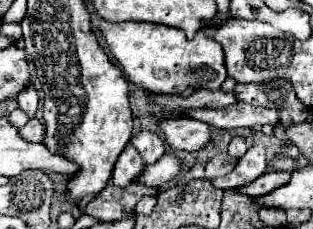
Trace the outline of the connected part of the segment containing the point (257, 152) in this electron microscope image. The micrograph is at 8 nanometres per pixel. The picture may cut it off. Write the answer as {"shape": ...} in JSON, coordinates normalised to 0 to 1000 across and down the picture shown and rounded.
{"shape":[[[815,629],[808,646],[789,655],[783,681],[764,690],[764,707],[757,707],[751,742],[738,742],[738,760],[687,777],[681,803],[700,812],[706,830],[757,821],[757,812],[783,812],[783,803],[808,795],[840,751],[847,751],[847,638]]]}

